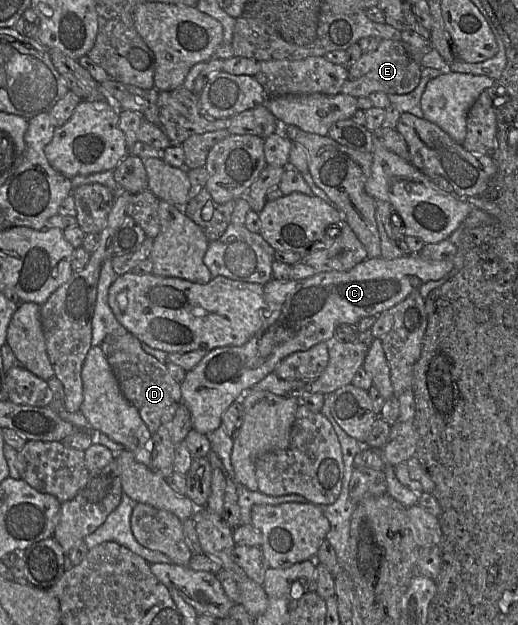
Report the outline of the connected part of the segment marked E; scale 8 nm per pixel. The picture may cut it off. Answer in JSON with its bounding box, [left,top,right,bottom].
[341,39,422,98]

